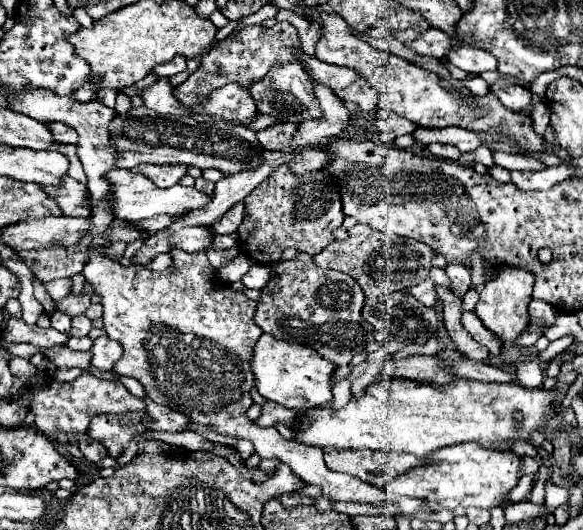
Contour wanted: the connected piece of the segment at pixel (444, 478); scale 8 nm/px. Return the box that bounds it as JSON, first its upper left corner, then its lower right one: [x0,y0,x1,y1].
[387,442,523,510]

